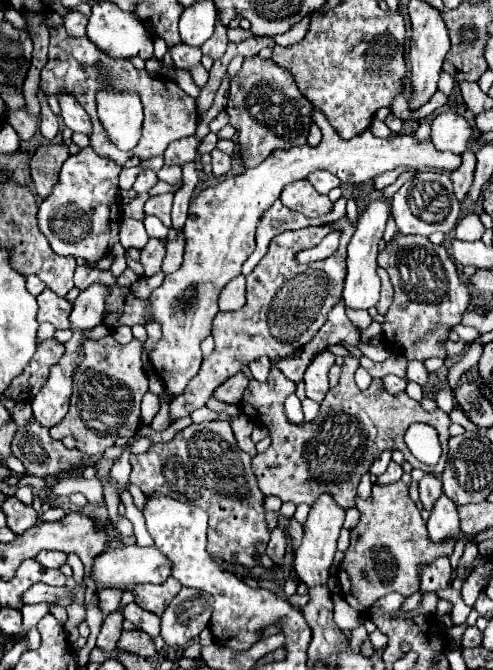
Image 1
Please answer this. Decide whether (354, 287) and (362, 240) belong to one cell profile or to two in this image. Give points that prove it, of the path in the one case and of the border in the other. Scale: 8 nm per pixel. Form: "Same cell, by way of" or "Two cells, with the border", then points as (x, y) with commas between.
Same cell, by way of (356, 264)

